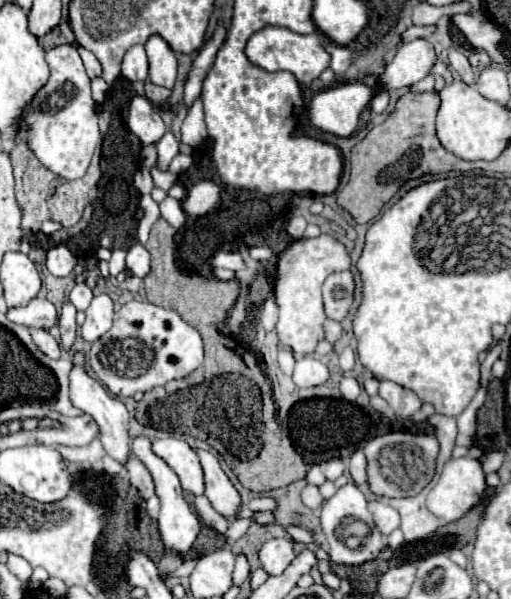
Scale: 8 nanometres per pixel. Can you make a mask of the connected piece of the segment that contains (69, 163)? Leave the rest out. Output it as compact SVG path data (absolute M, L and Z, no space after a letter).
M58 45L46 51L50 65L48 83L24 107L18 121L18 139L28 145L34 157L54 175L72 181L84 177L94 149L100 141L96 101L90 93L90 79L84 71L82 59L72 45Z

